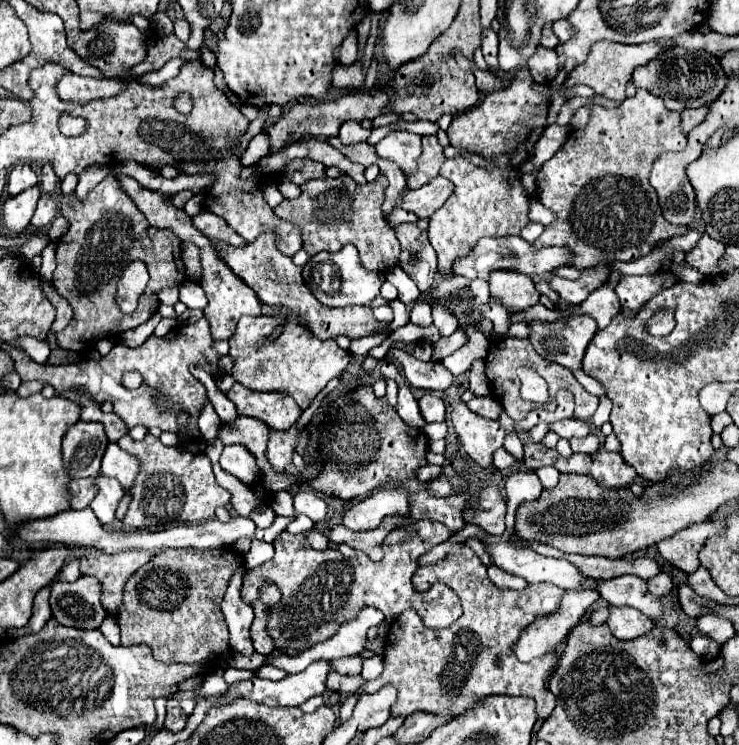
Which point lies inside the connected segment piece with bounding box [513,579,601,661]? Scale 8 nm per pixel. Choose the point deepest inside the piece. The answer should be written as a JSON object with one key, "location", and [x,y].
{"location":[546,633]}

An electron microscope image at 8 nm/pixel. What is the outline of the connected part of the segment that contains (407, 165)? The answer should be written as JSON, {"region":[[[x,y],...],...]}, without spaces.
{"region":[[[391,131],[375,145],[375,151],[379,157],[397,163],[407,175],[415,169],[415,161],[421,155],[421,135],[409,131]]]}

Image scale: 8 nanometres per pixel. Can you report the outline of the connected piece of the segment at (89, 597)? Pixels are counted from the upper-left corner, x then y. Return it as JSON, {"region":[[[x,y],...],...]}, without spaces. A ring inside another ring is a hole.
{"region":[[[79,577],[75,583],[55,581],[51,585],[53,617],[75,629],[99,629],[107,617],[101,605],[101,585],[93,577]]]}

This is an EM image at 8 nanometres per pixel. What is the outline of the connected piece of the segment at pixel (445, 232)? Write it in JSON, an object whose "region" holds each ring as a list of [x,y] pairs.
{"region":[[[521,67],[505,91],[487,95],[479,105],[471,111],[461,113],[453,119],[447,129],[451,145],[465,147],[473,153],[483,155],[497,163],[497,171],[487,171],[483,167],[475,167],[463,157],[447,159],[441,165],[441,173],[455,185],[449,201],[433,213],[429,221],[429,241],[437,251],[439,275],[453,275],[453,261],[457,257],[465,257],[481,237],[509,237],[519,235],[521,227],[529,223],[529,199],[519,181],[519,165],[533,155],[533,147],[541,137],[547,121],[547,105],[549,97],[535,93],[531,89],[533,77],[527,67]]]}

